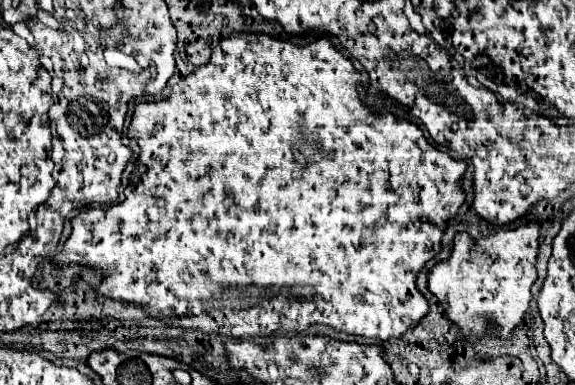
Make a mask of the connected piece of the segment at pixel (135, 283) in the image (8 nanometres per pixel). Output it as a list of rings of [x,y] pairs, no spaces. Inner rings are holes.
[[[236,32],[236,34],[230,34],[228,38],[224,38],[212,52],[212,58],[206,66],[200,66],[196,72],[184,76],[172,90],[172,94],[166,98],[166,100],[160,100],[160,102],[144,102],[144,104],[138,104],[136,110],[134,110],[134,116],[132,116],[132,122],[130,122],[130,128],[128,128],[128,136],[134,138],[140,146],[140,156],[136,160],[136,168],[130,176],[130,184],[126,188],[126,198],[124,202],[120,204],[114,204],[112,208],[108,210],[98,210],[98,212],[80,212],[76,218],[72,218],[72,234],[70,238],[64,242],[64,248],[58,256],[54,256],[54,262],[56,264],[72,264],[72,262],[78,262],[78,264],[88,264],[92,268],[102,268],[104,270],[104,280],[100,282],[100,286],[96,288],[98,294],[104,294],[108,298],[114,298],[114,300],[128,300],[128,302],[138,302],[142,304],[148,312],[160,312],[160,316],[166,316],[174,326],[182,326],[182,328],[200,328],[202,332],[216,332],[216,334],[226,334],[226,336],[236,336],[236,338],[242,338],[242,336],[254,336],[254,334],[260,334],[260,336],[266,336],[266,334],[272,334],[280,328],[280,318],[292,318],[296,322],[304,322],[304,326],[308,324],[328,324],[332,326],[334,330],[342,330],[342,332],[348,332],[348,334],[358,334],[358,336],[366,336],[366,338],[380,338],[380,340],[388,340],[388,338],[398,338],[402,336],[408,328],[416,326],[426,314],[428,314],[428,302],[426,298],[418,292],[416,288],[416,274],[420,272],[420,268],[440,252],[440,240],[442,240],[442,234],[446,230],[446,222],[448,218],[456,216],[458,208],[462,206],[464,202],[464,192],[460,190],[460,178],[466,170],[466,162],[456,162],[452,160],[446,152],[434,148],[432,144],[426,142],[422,130],[408,122],[408,120],[400,120],[400,118],[394,118],[392,114],[388,112],[382,112],[380,116],[374,116],[366,104],[362,104],[362,100],[358,98],[358,92],[356,92],[356,86],[360,84],[360,78],[358,78],[358,72],[354,68],[354,64],[342,56],[326,38],[320,38],[308,46],[294,46],[286,40],[280,40],[280,38],[272,38],[268,34],[260,34],[260,32]],[[244,294],[250,294],[248,302],[250,306],[242,306],[244,302]]]

